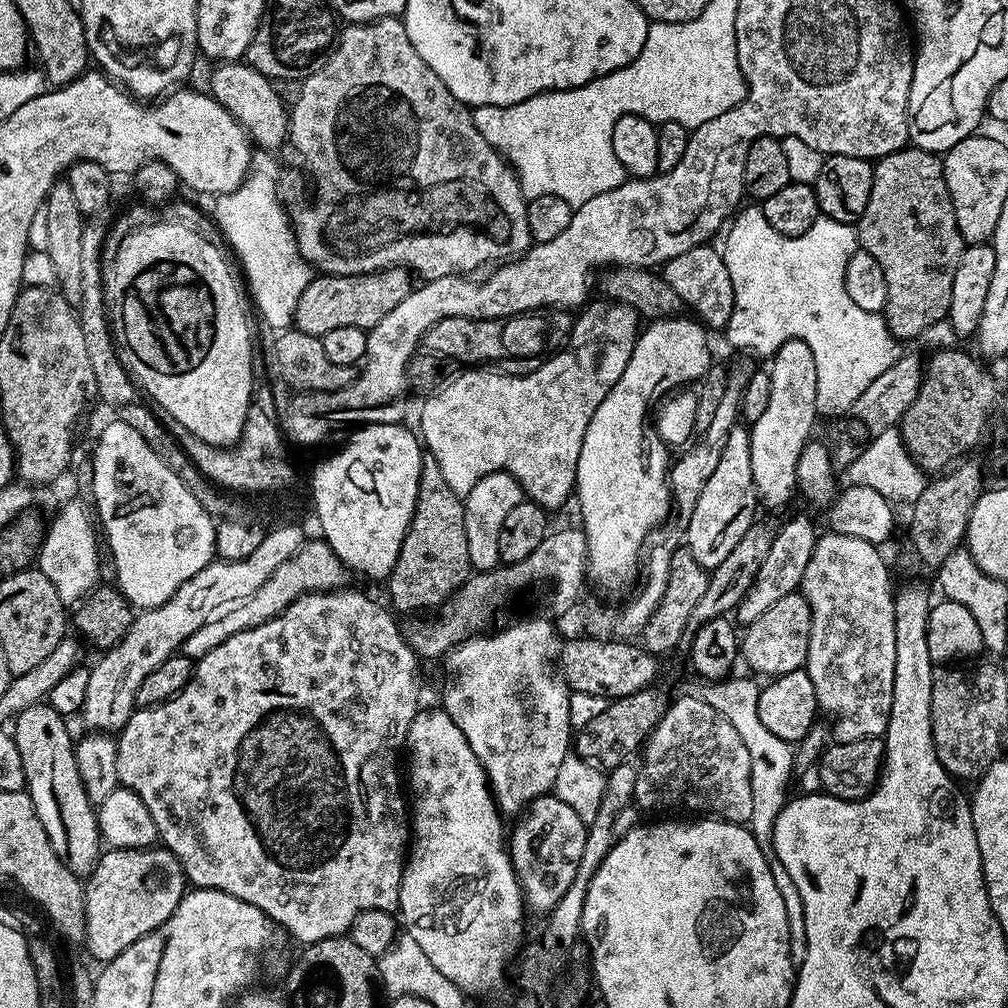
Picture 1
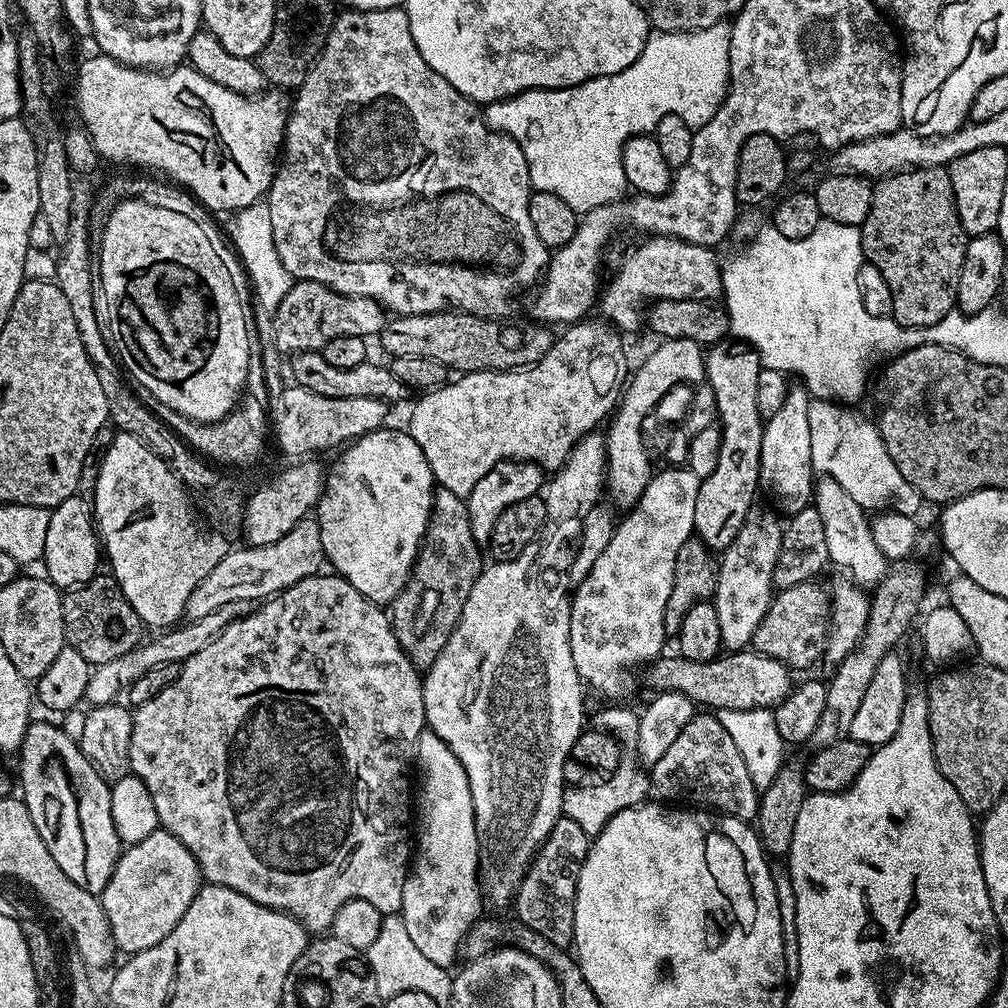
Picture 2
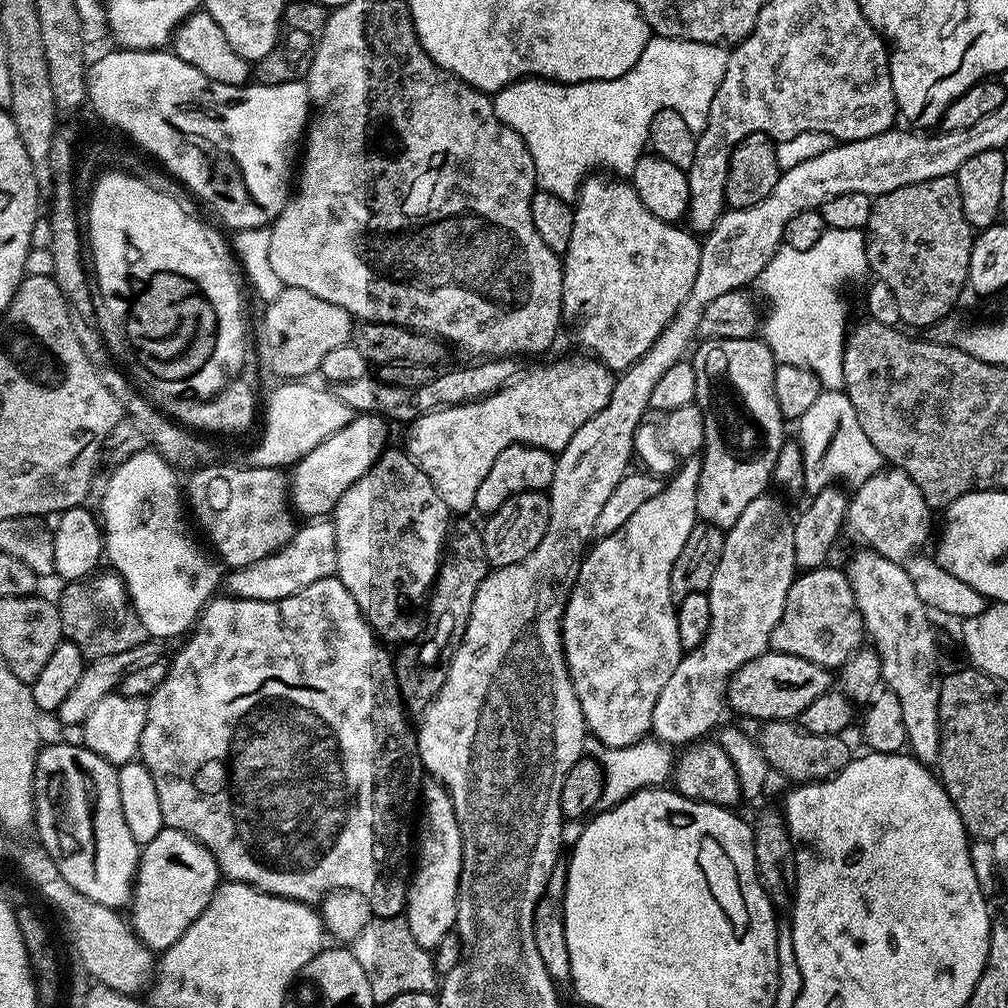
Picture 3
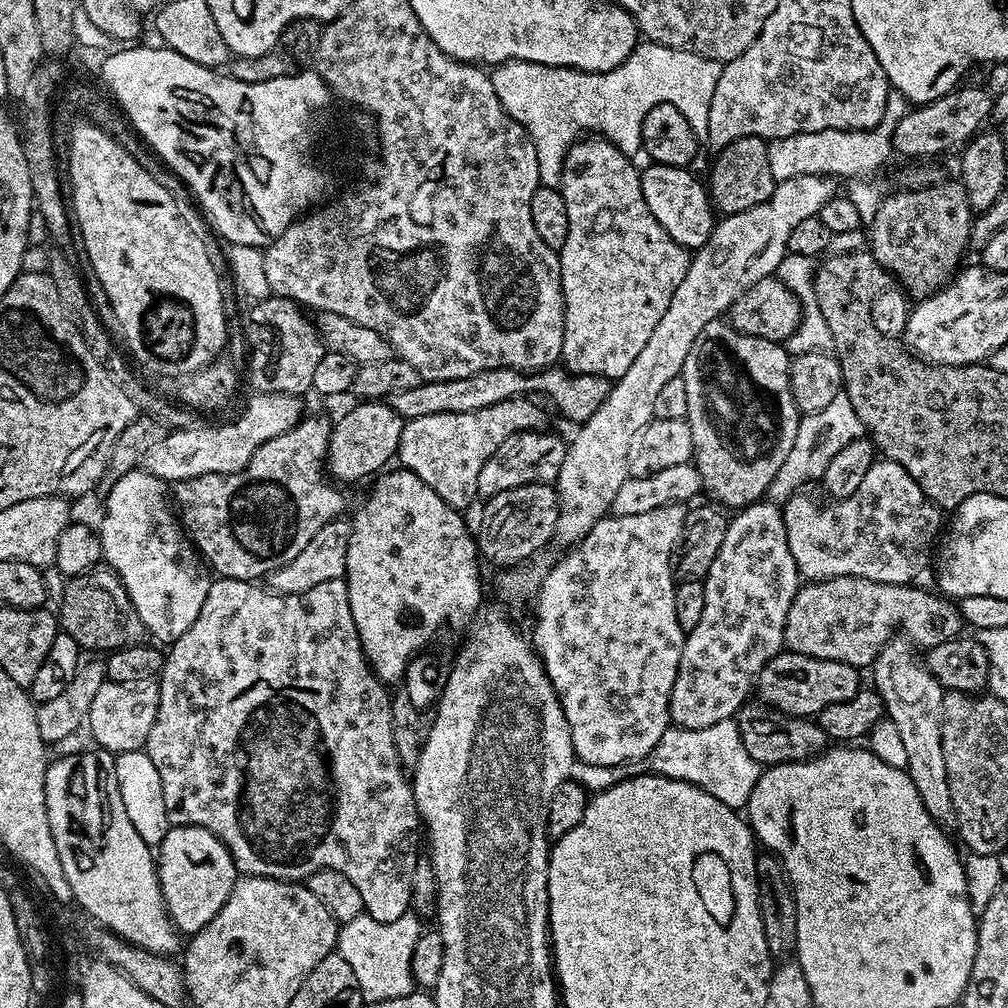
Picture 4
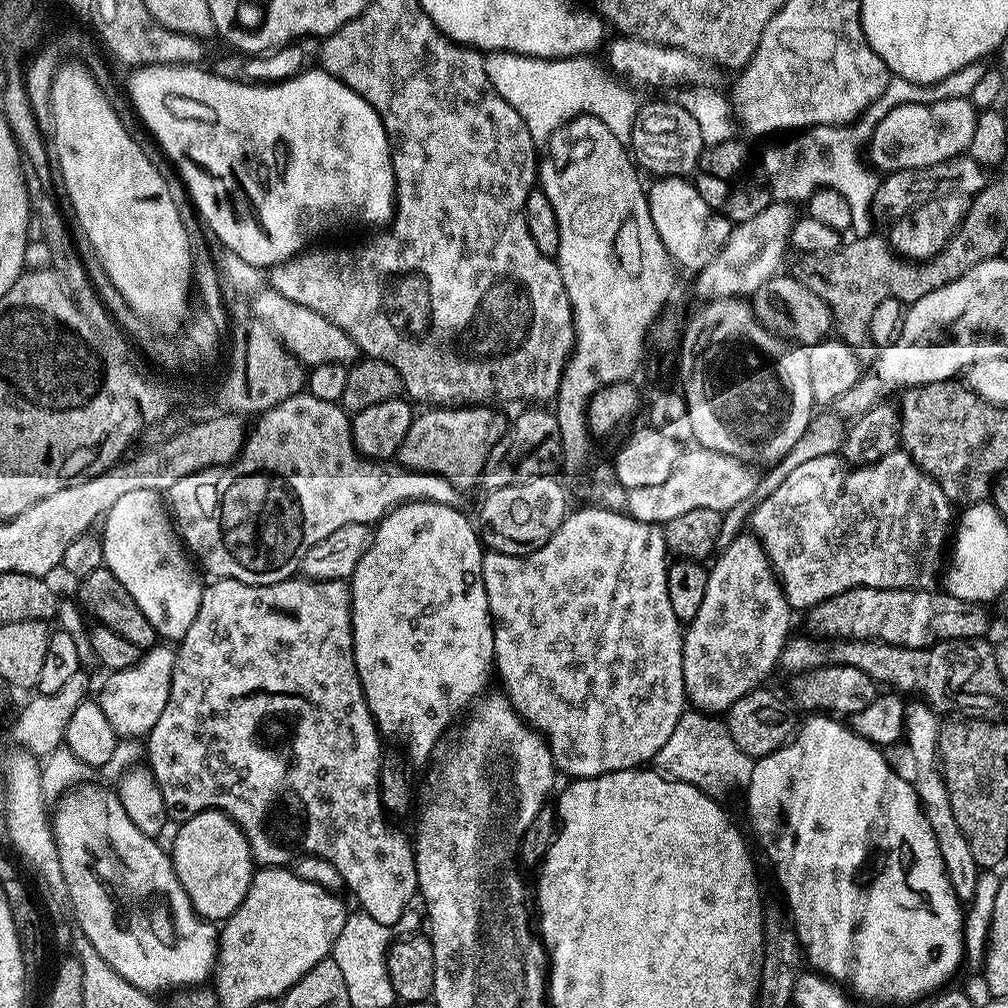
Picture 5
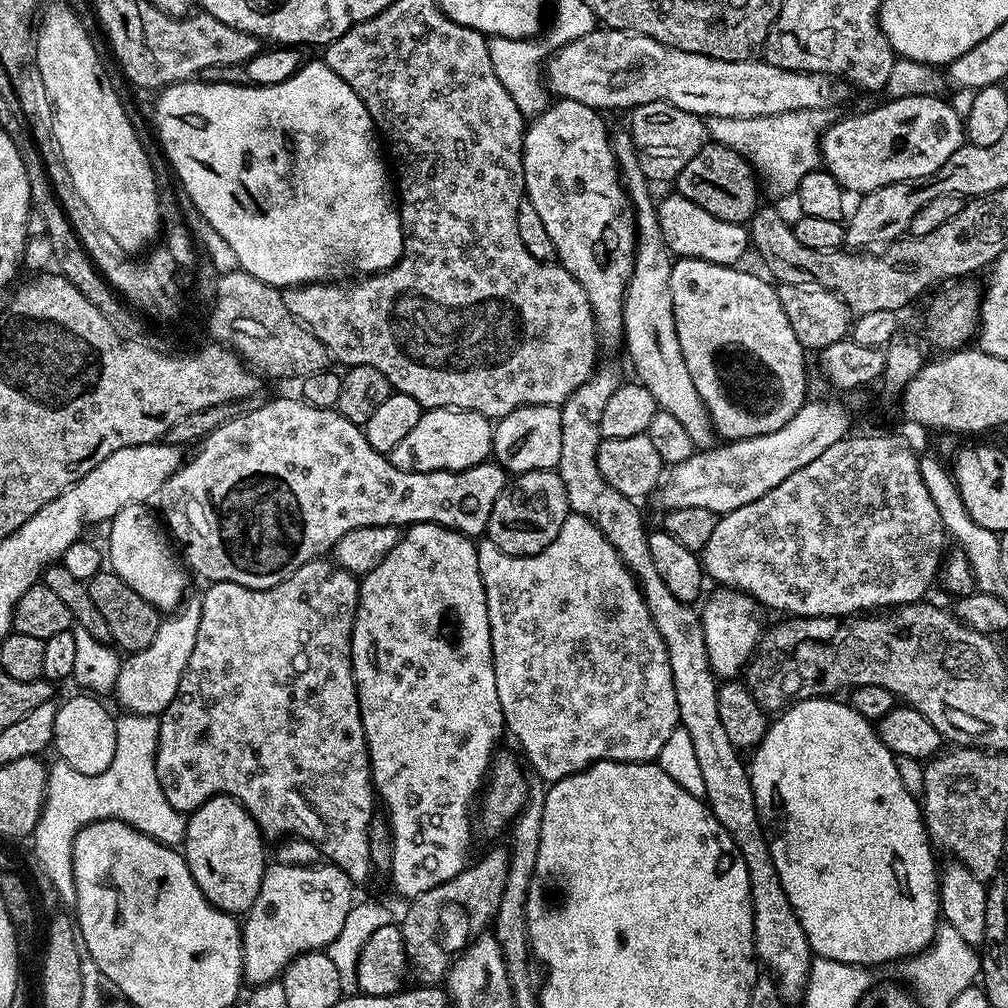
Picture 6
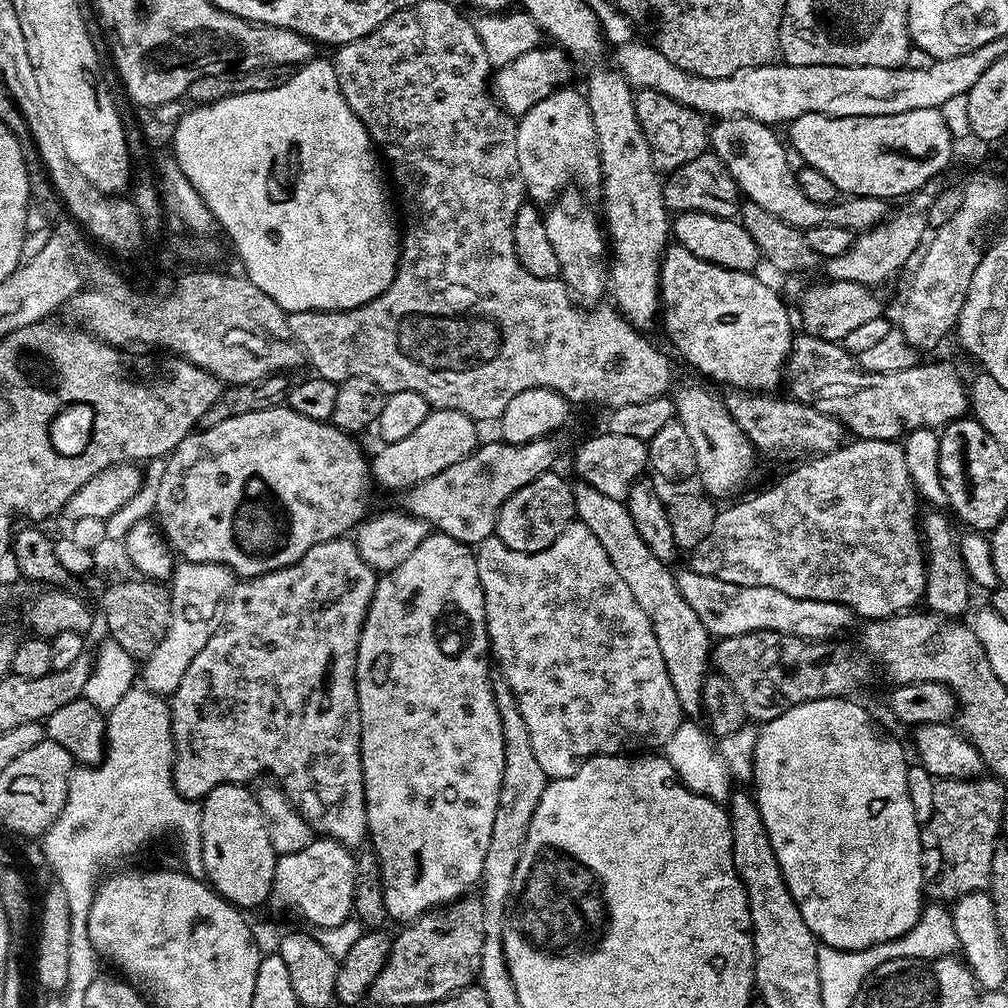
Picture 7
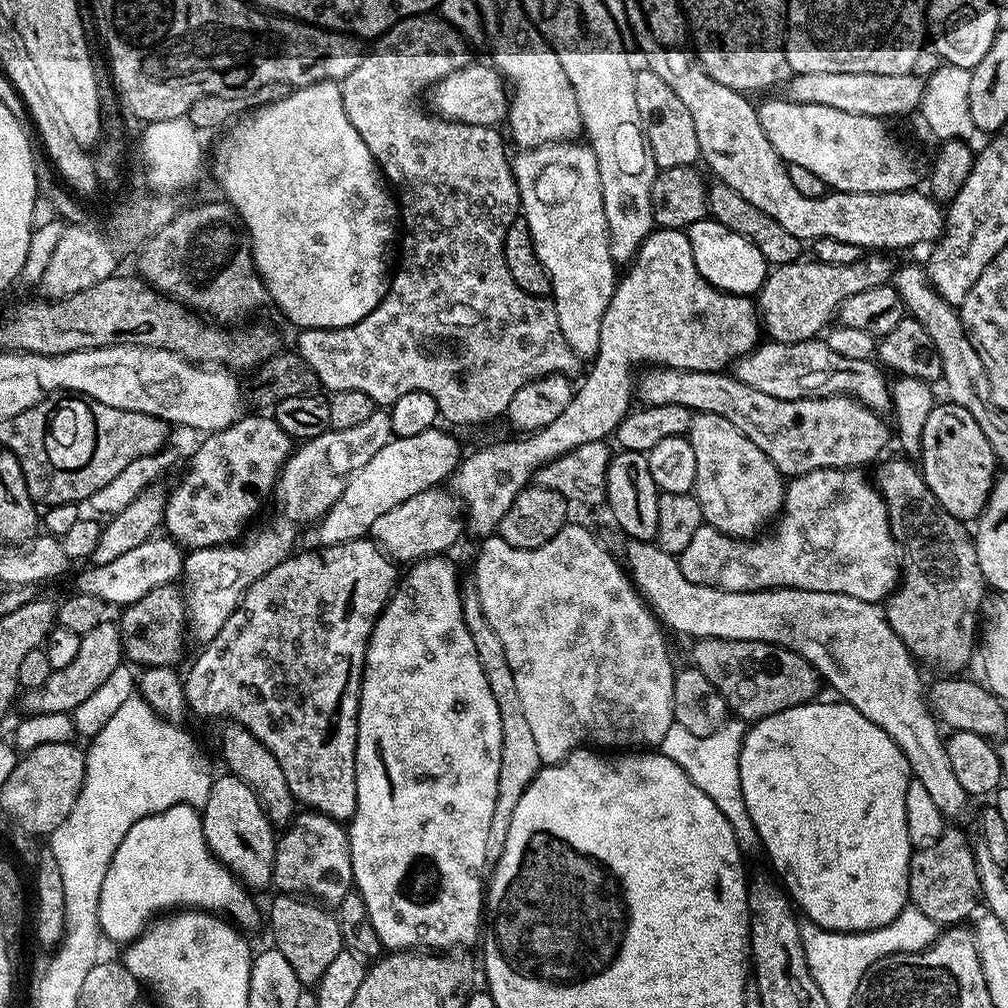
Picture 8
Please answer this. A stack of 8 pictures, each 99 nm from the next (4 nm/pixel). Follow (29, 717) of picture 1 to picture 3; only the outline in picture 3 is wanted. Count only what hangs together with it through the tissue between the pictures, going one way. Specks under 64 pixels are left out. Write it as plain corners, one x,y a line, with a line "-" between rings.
55,741
54,744
43,745
40,750
39,758
36,759
36,777
33,780
33,806
35,808
34,831
36,830
38,843
44,848
50,858
54,858
54,862
58,866
58,870
62,870
62,878
66,878
66,882
70,882
70,886
74,886
74,890
78,890
82,894
86,894
86,898
90,898
94,902
102,902
102,906
107,908
123,909
131,901
132,885
136,879
136,868
140,864
141,845
136,844
134,837
130,834
130,827
126,824
125,815
122,812
122,801
119,793
119,774
117,765
106,762
101,755
95,754
89,748
76,745
66,745
61,741

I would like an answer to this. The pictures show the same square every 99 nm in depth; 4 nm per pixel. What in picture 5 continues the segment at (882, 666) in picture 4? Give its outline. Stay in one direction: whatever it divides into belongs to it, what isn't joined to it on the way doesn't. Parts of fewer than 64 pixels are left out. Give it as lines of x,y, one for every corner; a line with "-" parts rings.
914,700
914,703
911,701
905,705
904,742
910,746
916,758
918,769
918,778
914,785
916,797
920,799
920,805
924,808
926,822
930,822
930,830
934,830
938,850
942,850
942,862
946,866
946,874
950,878
954,894
962,902
972,902
977,899
976,887
980,884
982,870
974,862
974,854
970,854
970,846
966,846
966,838
963,837
962,830
958,830
954,810
950,807
944,773
939,767
940,725
939,715
924,701

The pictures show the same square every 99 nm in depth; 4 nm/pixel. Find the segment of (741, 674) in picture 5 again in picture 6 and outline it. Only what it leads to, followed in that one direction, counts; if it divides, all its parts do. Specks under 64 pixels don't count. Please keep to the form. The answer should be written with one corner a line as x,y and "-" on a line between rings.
720,586
715,590
717,592
707,593
703,601
704,608
702,607
700,612
702,630
706,638
706,654
710,658
710,666
715,676
736,678
747,668
748,661
760,645
760,637
766,631
763,616
765,613
759,600
739,588

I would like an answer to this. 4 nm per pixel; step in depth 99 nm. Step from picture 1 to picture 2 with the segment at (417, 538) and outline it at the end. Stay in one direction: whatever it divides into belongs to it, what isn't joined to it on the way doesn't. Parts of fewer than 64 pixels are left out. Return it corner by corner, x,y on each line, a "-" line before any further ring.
437,487
432,494
432,513
428,519
424,540
420,544
420,553
416,556
416,564
412,567
412,575
398,594
398,598
390,605
394,638
398,640
398,646
402,646
402,650
417,670
426,670
432,665
434,658
442,654
442,646
446,646
450,634
456,629
456,623
460,621
462,614
462,606
466,606
466,598
470,598
470,589
474,587
474,582
478,582
480,573
486,567
486,556
484,560
480,552
483,552
482,545
470,531
467,499
458,494
450,494
450,490
445,488

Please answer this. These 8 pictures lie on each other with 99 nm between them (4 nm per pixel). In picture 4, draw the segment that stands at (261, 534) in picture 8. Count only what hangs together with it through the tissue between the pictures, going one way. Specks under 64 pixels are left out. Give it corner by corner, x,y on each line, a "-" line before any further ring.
105,679
98,694
94,694
94,702
90,702
87,731
92,731
93,738
97,740
95,743
101,749
113,754
143,749
150,738
150,726
154,726
154,718
158,714
159,697
159,683
123,684

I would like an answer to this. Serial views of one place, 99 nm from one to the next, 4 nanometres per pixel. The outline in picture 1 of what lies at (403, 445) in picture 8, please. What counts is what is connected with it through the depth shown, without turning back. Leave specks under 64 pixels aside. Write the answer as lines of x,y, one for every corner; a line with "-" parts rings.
607,298
599,299
593,299
579,313
581,316
575,317
568,343
551,360
538,366
538,370
509,374
476,366
461,371
442,391
421,403
424,405
420,408
419,439
427,455
433,456
438,466
442,466
442,475
454,494
463,498
486,478
486,474
509,472
523,486
525,497
546,510
560,508
573,499
578,454
582,454
586,426
590,426
594,410
602,406
602,398
606,398
614,382
622,378
622,370
626,370
626,362
630,362
630,354
642,328
641,317
630,306

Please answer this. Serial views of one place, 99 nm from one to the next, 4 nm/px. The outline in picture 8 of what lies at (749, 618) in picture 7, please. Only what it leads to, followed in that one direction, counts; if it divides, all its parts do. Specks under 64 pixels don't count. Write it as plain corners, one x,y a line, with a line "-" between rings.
628,540
625,545
622,560
632,583
669,629
672,627
684,636
702,640
710,638
757,640
776,644
779,648
789,648
790,651
798,653
815,666
821,681
827,687
829,684
840,695
837,697
843,703
854,706
864,718
874,722
894,739
895,744
906,754
911,775
920,780
922,786
926,786
926,790
938,805
938,810
942,810
945,817
960,816
967,810
970,798
966,790
962,790
962,785
954,775
954,766
951,765
949,754
946,753
945,739
943,735
940,736
941,727
926,699
926,690
924,684
922,686
922,678
918,672
919,665
905,643
889,626
888,619
879,605
851,598
850,595
841,592
815,592
797,588
766,588
762,592
727,592
725,588
702,586
698,582
690,582
690,578
682,574
679,559
659,548
654,542

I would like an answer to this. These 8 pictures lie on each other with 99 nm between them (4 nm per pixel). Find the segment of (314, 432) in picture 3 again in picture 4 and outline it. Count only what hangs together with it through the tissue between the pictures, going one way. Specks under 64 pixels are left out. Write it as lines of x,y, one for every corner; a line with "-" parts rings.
256,392
248,400
244,413
233,424
197,423
194,428
177,428
151,447
142,463
143,471
165,482
179,482
206,474
234,474
248,465
256,450
270,438
278,438
286,430
300,423
300,396
287,396
281,392

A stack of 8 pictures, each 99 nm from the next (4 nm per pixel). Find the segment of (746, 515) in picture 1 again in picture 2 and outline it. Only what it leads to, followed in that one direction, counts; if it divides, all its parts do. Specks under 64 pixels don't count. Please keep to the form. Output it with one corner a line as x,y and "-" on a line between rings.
725,338
707,349
704,357
704,375
710,390
714,390
716,399
716,415
720,430
720,453
718,466
702,482
698,490
698,503
694,506
694,532
704,545
713,550
729,548
746,518
746,514
754,507
752,500
758,496
760,488
760,455
762,454
762,434
764,419
758,412
758,374
761,370
760,356
753,348
732,338

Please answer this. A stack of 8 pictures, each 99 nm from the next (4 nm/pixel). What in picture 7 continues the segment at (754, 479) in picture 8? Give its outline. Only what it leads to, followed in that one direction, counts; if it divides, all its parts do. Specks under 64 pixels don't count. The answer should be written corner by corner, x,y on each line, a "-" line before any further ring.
700,384
678,388
674,392
675,423
686,429
690,443
694,446
696,476
701,484
699,487
713,498
734,495
751,478
752,471
756,468
757,449
753,448
746,434
742,434
738,422
730,418
719,395
716,397
710,389
703,388

